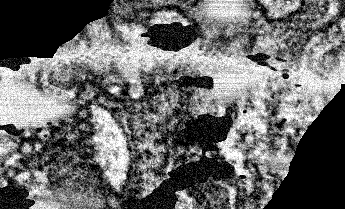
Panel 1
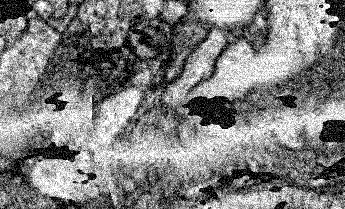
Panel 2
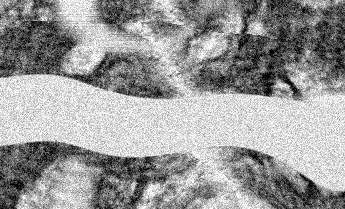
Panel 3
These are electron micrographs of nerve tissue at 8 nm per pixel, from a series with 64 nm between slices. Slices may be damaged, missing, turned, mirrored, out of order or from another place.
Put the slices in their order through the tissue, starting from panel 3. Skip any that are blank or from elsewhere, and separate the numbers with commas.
3, 1, 2

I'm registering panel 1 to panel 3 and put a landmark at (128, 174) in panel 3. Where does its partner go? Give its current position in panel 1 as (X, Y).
(189, 149)

